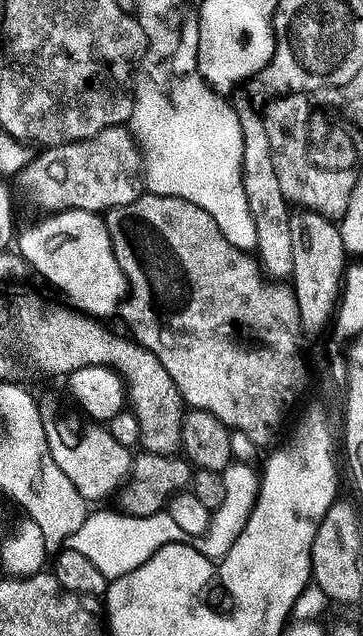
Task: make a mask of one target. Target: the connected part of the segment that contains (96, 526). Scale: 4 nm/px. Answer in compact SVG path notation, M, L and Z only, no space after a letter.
M94 511L87 518L87 522L83 522L79 534L72 536L68 543L68 547L74 548L79 554L84 554L96 568L103 570L103 574L111 582L140 570L151 557L156 555L159 547L157 532L165 528L164 519L156 516L139 520L133 516L114 512Z

